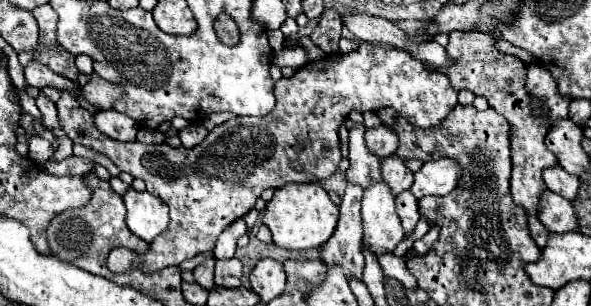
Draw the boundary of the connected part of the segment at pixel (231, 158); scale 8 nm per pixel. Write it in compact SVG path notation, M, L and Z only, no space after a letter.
M361 44L359 50L349 54L329 54L321 60L307 62L299 68L291 78L281 78L275 82L275 98L277 104L273 112L265 118L251 118L251 116L237 116L221 126L215 126L207 138L197 148L171 148L167 142L163 144L141 144L141 142L117 142L109 136L101 134L93 124L93 114L83 110L79 102L71 96L71 92L61 92L57 106L59 122L63 132L77 144L93 148L99 154L105 154L113 160L113 164L135 178L141 178L147 184L147 192L165 200L169 206L169 226L163 234L159 234L151 244L149 250L141 256L133 254L131 250L119 247L109 252L107 268L115 274L131 270L135 264L141 264L143 272L151 274L167 266L179 266L183 260L189 260L201 252L209 252L215 248L217 236L233 224L237 218L245 216L253 206L255 200L267 188L281 188L289 182L319 182L333 176L341 162L341 148L339 148L339 126L349 116L351 110L367 112L367 110L381 110L393 108L397 114L407 118L413 126L419 128L433 128L445 118L457 104L457 92L449 84L449 78L441 72L429 72L417 62L409 52L397 48L383 48L375 44Z

